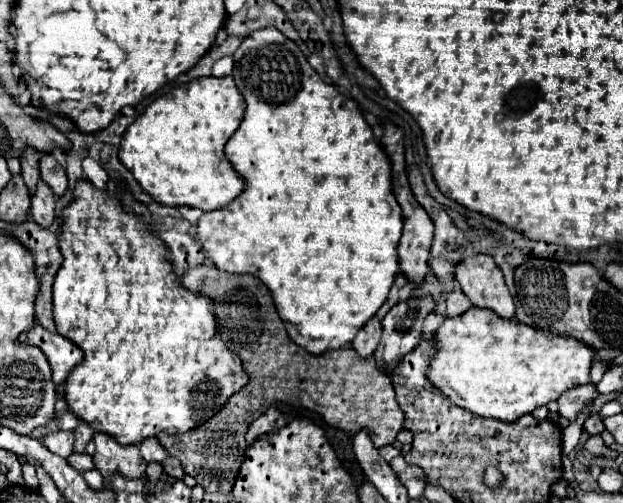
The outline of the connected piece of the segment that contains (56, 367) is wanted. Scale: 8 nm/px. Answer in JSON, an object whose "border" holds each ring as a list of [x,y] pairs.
{"border":[[[35,325],[31,331],[27,331],[25,339],[21,337],[21,341],[37,345],[45,353],[45,357],[53,369],[53,381],[57,385],[65,383],[69,371],[73,371],[73,367],[83,361],[83,351],[75,343],[71,343],[63,335],[49,333],[41,325]]]}

